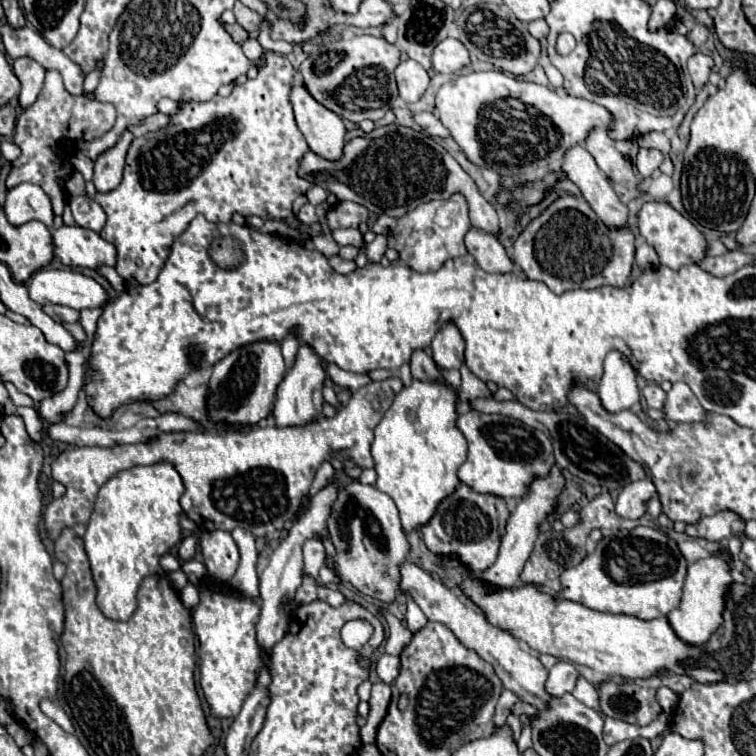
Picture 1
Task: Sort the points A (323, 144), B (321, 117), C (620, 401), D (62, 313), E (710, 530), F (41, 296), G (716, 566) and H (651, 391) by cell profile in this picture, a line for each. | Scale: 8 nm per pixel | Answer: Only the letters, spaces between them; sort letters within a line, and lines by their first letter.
A B
C
D
E
F
G
H

